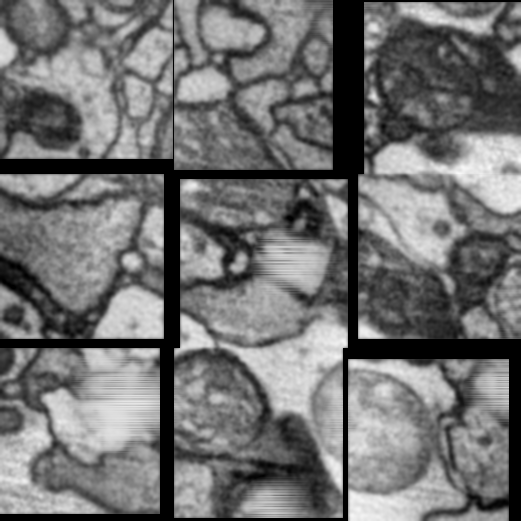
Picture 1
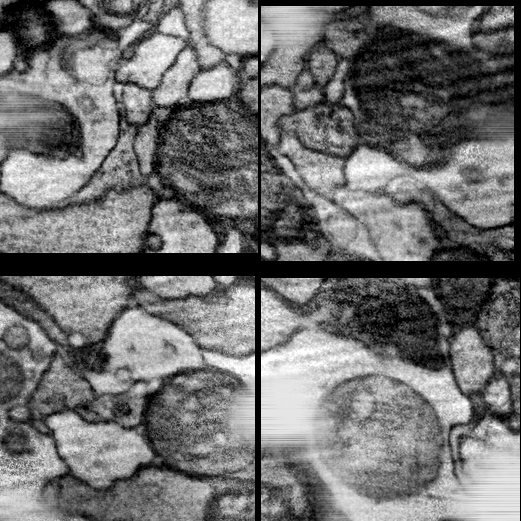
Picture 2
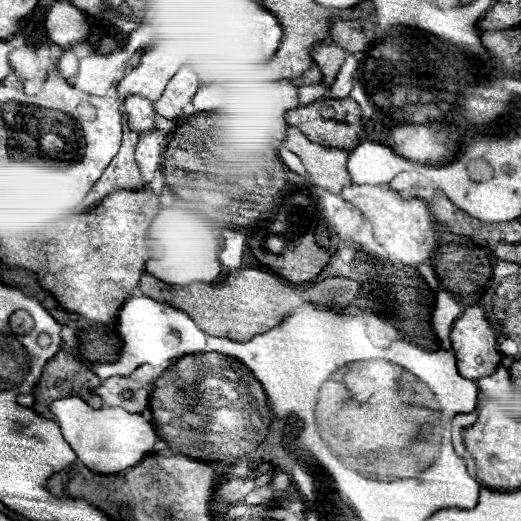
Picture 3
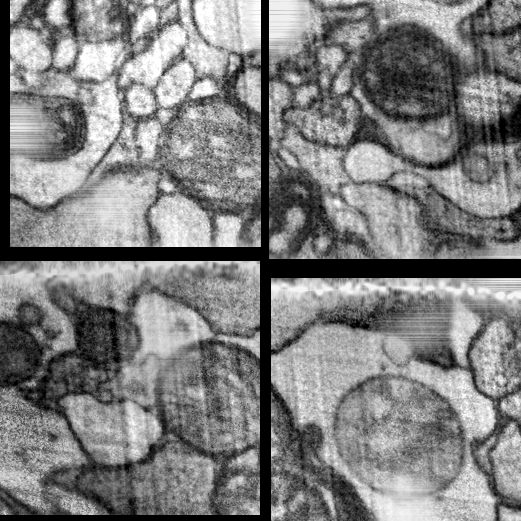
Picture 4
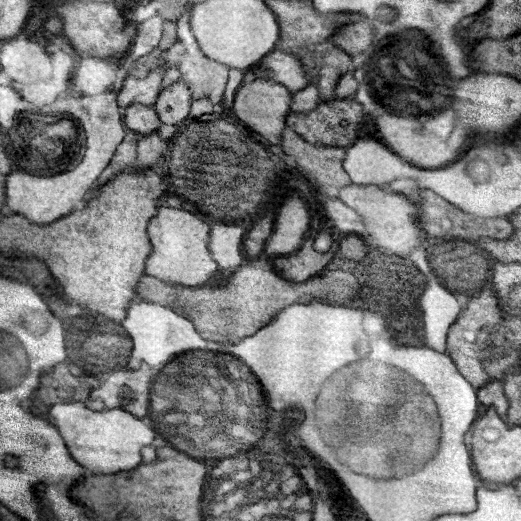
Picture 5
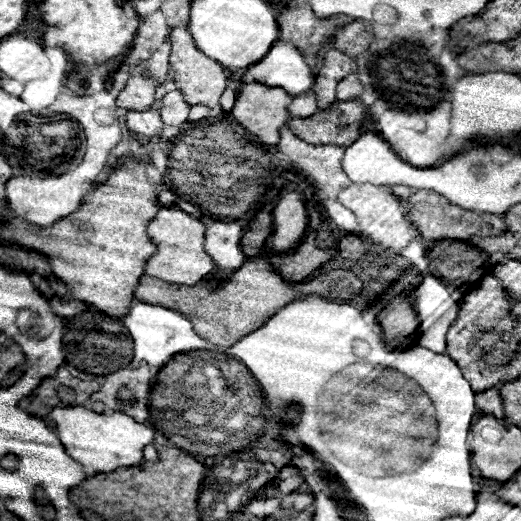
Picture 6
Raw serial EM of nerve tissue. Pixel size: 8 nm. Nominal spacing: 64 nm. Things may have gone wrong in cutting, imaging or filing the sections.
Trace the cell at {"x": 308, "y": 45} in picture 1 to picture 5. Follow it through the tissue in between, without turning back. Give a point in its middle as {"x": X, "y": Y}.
{"x": 336, "y": 63}

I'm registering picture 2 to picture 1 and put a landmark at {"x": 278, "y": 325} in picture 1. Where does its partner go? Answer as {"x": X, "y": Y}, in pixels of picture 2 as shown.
{"x": 271, "y": 338}

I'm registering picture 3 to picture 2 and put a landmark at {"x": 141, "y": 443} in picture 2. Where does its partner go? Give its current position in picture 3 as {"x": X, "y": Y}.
{"x": 147, "y": 428}

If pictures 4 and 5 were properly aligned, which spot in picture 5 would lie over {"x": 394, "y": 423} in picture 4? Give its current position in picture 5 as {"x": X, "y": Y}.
{"x": 374, "y": 406}

